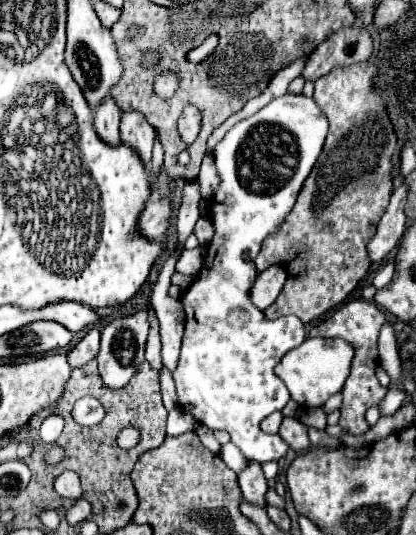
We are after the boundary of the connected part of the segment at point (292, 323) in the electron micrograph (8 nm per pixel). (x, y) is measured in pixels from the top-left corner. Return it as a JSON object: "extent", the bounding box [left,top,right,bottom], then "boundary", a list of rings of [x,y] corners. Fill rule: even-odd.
{"extent":[173,94,327,464],"boundary":[[[283,94],[271,100],[253,116],[237,122],[225,138],[213,148],[215,168],[219,174],[219,188],[209,200],[209,220],[215,228],[215,236],[205,248],[205,264],[193,284],[183,292],[181,302],[185,308],[185,334],[179,354],[179,364],[173,370],[179,406],[191,412],[203,426],[211,430],[227,430],[233,444],[247,456],[247,460],[265,464],[281,460],[289,446],[279,434],[265,434],[259,422],[271,412],[279,412],[291,400],[289,390],[275,376],[273,368],[279,360],[305,340],[305,326],[297,316],[281,316],[267,320],[265,314],[253,306],[249,290],[257,278],[255,258],[261,252],[261,244],[267,236],[281,228],[285,216],[297,202],[297,194],[311,174],[327,136],[327,118],[313,98],[305,94]]]}

